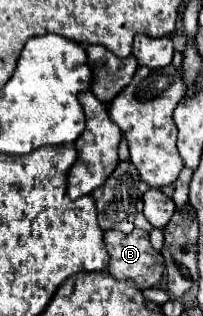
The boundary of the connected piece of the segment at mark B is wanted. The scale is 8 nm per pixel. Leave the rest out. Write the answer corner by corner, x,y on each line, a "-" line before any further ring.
138,228
130,234
118,230
104,232
104,244
110,254
108,272
114,278
132,278
142,290
160,282
164,274
164,258
152,248
148,232

